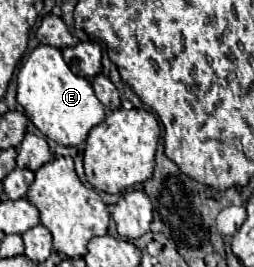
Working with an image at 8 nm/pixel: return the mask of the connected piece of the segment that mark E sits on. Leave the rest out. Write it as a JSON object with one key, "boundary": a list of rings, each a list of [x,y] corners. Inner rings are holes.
{"boundary":[[[38,45],[22,63],[18,71],[18,103],[38,129],[60,145],[80,145],[88,131],[106,119],[90,81],[74,75],[64,63],[60,49],[52,45]]]}

